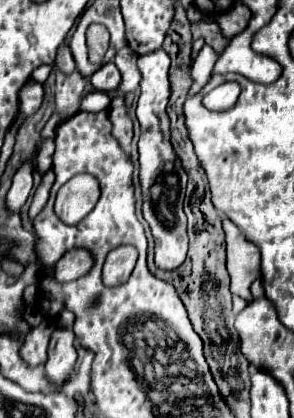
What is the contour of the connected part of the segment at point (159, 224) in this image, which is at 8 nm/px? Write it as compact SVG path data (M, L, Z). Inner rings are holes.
M157 50L137 60L141 74L141 96L137 100L137 120L141 124L139 138L139 180L143 188L143 218L147 220L155 238L155 264L163 270L175 270L187 256L187 218L183 214L183 198L187 188L187 174L171 144L171 126L167 116L167 104L171 96L169 84L171 60L167 52Z

